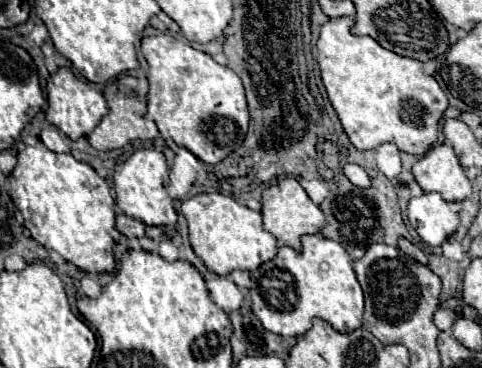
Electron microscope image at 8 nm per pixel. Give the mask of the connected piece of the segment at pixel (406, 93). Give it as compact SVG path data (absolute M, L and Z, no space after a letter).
M353 18L327 20L321 26L321 34L317 40L317 62L321 68L321 80L349 142L357 150L373 150L385 142L391 142L401 152L423 156L437 140L437 126L443 112L447 110L445 92L439 88L433 76L427 76L423 72L423 62L389 52L369 36L355 36L351 34L351 26Z

